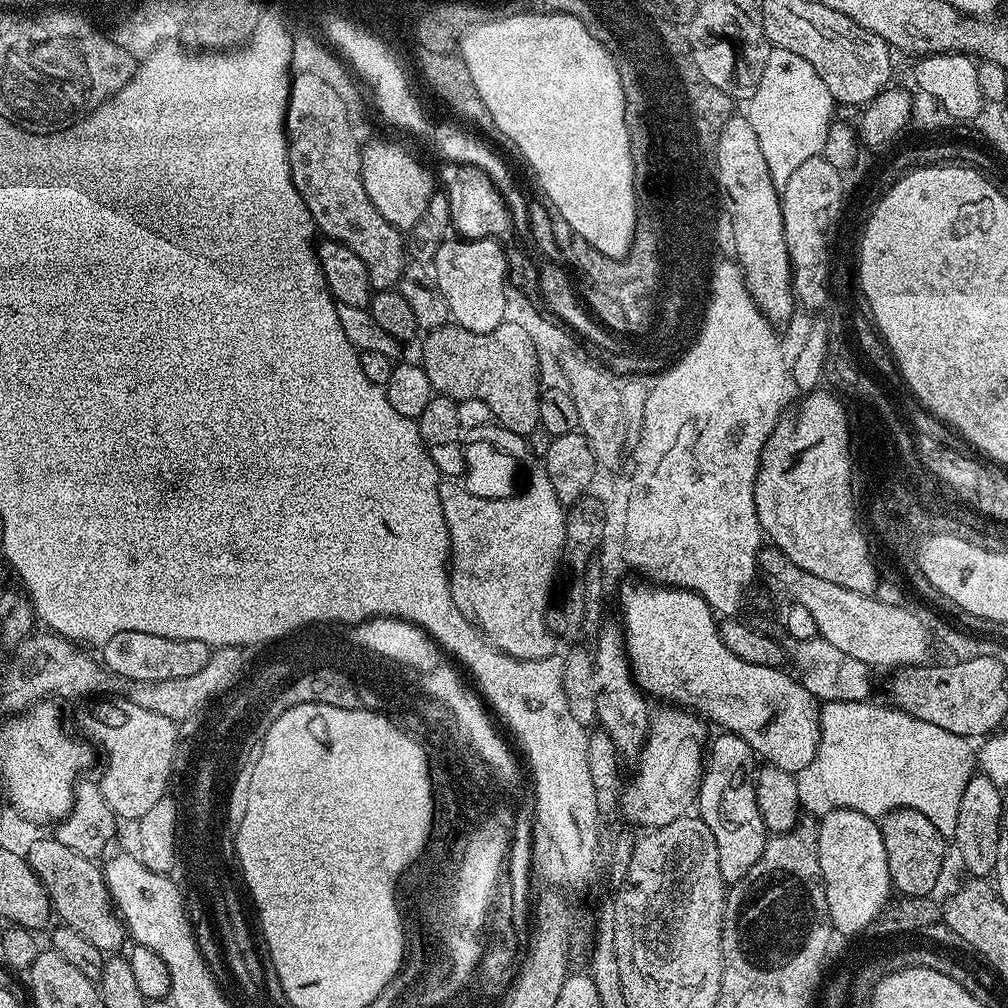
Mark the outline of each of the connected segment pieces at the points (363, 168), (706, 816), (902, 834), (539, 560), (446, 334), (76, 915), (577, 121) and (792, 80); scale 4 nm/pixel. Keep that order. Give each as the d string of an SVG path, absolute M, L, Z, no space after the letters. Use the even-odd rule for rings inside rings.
M376 140L373 144L365 143L360 153L360 173L362 174L362 186L366 186L366 194L370 194L370 202L374 202L374 210L378 210L378 214L382 214L382 218L386 218L386 222L390 222L396 228L401 230L412 230L421 223L423 216L428 212L428 203L432 200L432 180L434 184L434 176L427 172L406 149L400 144L391 144L388 140Z
M721 731L711 737L706 748L704 774L700 777L700 791L698 793L698 815L710 826L710 834L714 834L714 846L718 846L718 870L722 870L725 885L737 884L750 871L750 866L762 858L764 843L770 835L762 822L762 814L758 810L756 801L756 786L754 773L758 768L758 757L750 745L740 736L732 732Z
M897 808L894 812L889 812L887 816L879 821L882 842L886 846L886 862L890 868L890 878L892 879L893 889L901 897L908 896L932 896L936 891L936 883L940 880L944 868L944 844L946 838L938 834L934 822L926 818L918 810L913 808Z
M528 456L522 464L532 475L524 493L521 491L505 500L478 502L478 497L467 492L463 483L456 481L455 484L444 478L440 482L440 497L448 527L452 593L458 610L462 610L462 614L505 656L516 660L540 660L554 652L552 632L548 629L548 595L552 592L552 583L555 580L557 583L558 565L567 538L566 508L558 494L554 494L543 463L537 457L535 460Z
M449 322L443 328L431 329L425 336L428 337L419 359L426 378L430 378L433 393L457 402L486 402L492 411L492 420L516 438L531 437L531 432L541 427L542 377L538 354L530 335L520 326L505 322L486 334L478 334Z
M55 838L36 840L26 851L28 865L34 870L36 877L48 895L51 911L61 916L67 927L78 930L86 942L98 946L105 954L116 954L126 941L126 929L123 920L114 911L107 891L104 887L104 873L101 865L91 856L83 856L70 846L62 846Z
M551 16L549 20L509 20L502 18L489 24L480 24L473 28L458 45L459 55L464 57L466 70L470 70L470 78L474 87L490 114L494 118L494 126L499 135L504 135L512 144L520 147L526 163L532 167L536 180L542 191L548 195L548 200L556 209L555 215L568 216L571 224L576 224L579 232L584 232L588 240L596 248L604 248L603 252L612 256L620 256L624 248L628 248L628 236L632 236L632 184L628 168L628 140L624 140L624 120L620 120L620 84L616 84L616 72L612 72L612 64L608 64L608 56L588 40L588 32L576 24L576 20L560 20L560 16Z
M772 48L766 58L766 70L762 70L762 82L758 82L758 90L751 92L747 100L746 115L750 126L754 126L754 134L758 134L771 179L782 188L802 163L823 153L827 131L834 123L832 95L826 90L826 82L818 78L818 70L802 54Z

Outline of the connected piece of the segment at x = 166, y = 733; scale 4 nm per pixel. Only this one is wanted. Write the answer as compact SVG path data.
M100 698L92 708L92 717L88 720L87 739L104 755L104 773L98 776L100 792L110 806L113 816L118 818L120 800L128 800L128 784L162 784L170 782L172 775L172 759L176 756L177 721L162 718L162 714L153 714L150 710L142 710L132 700L123 698Z

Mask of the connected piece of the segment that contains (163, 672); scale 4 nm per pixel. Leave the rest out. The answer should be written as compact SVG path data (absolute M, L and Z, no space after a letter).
M119 632L102 646L102 663L115 676L125 676L128 680L165 680L166 678L192 677L197 670L206 666L210 649L206 642L190 642L174 638L158 638L158 634L142 634L141 632Z

